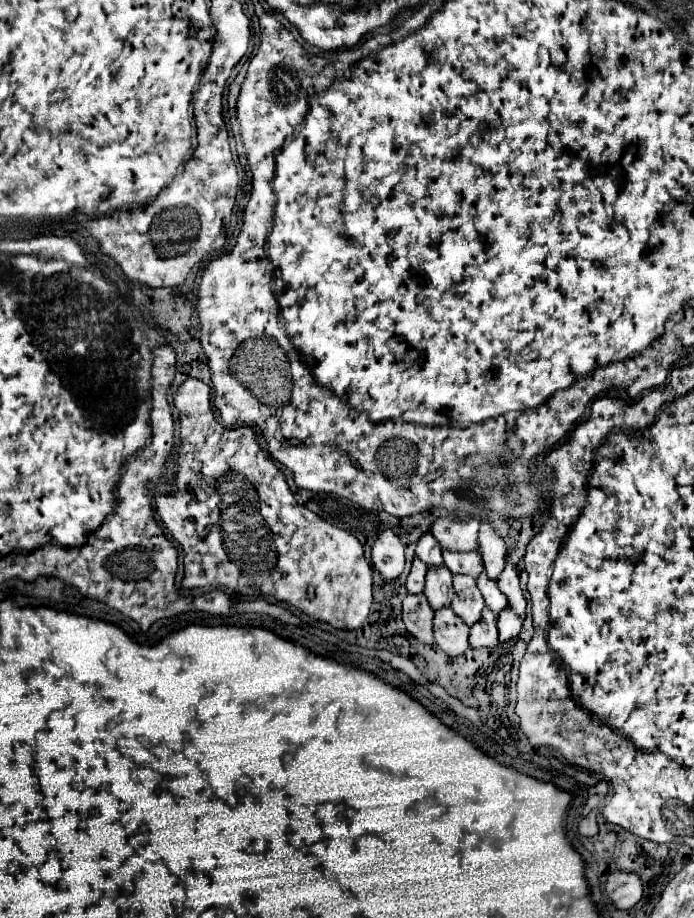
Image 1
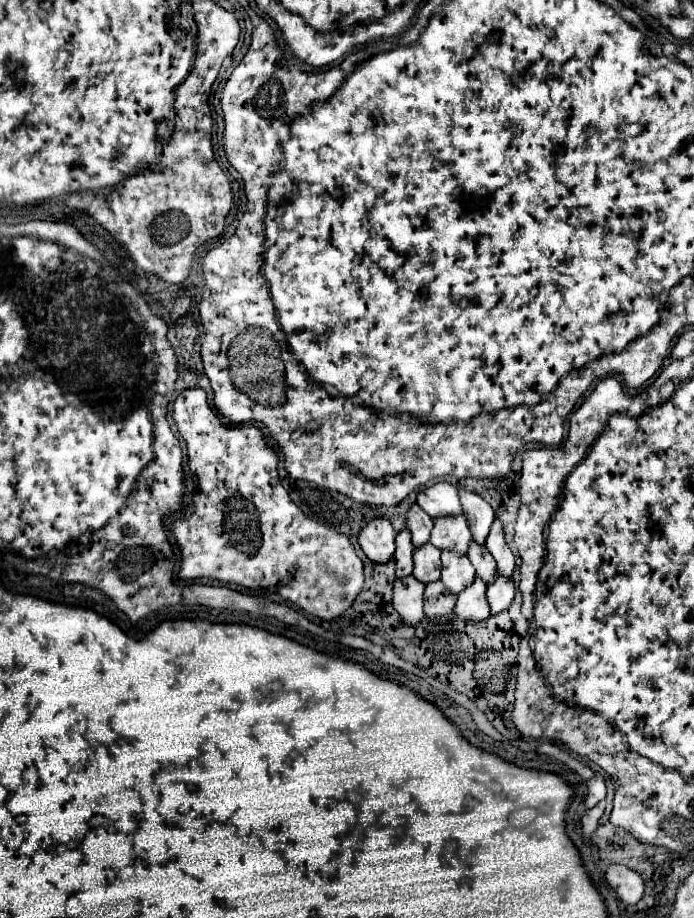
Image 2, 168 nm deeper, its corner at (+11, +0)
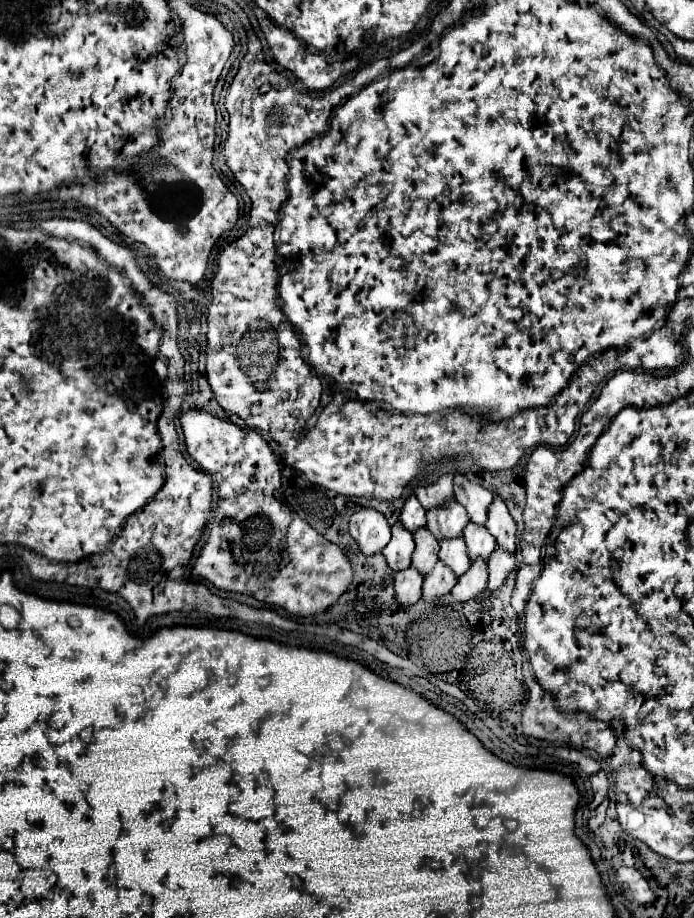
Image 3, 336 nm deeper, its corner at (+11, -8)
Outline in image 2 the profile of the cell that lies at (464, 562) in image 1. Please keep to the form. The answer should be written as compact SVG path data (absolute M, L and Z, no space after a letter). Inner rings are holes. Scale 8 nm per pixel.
M439 515L431 531L431 543L439 549L457 549L457 553L467 553L471 541L471 531L465 515Z

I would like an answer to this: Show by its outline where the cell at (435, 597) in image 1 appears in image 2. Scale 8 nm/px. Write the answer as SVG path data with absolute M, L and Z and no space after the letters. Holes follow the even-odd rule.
M425 543L413 551L413 575L421 579L423 583L437 581L441 575L441 559L439 559L439 549L431 543Z

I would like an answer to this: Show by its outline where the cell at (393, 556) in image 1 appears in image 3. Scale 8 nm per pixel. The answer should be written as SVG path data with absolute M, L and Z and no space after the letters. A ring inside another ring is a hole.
M361 509L349 521L349 533L357 541L359 551L367 557L385 549L391 539L391 527L383 513L375 509Z

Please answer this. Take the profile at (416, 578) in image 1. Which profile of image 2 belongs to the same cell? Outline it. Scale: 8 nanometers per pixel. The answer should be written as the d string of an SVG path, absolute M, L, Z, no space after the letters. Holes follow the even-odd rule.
M403 527L399 533L397 533L397 537L395 537L395 545L397 545L397 549L395 549L395 555L393 555L393 559L395 559L395 565L397 565L397 577L403 577L403 575L409 575L411 573L411 569L413 569L413 543L411 543L411 533L409 533L409 529L407 527Z

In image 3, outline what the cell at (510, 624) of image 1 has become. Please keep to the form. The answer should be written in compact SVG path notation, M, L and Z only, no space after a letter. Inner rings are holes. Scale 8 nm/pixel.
M497 547L487 565L489 565L489 585L487 585L487 589L497 591L507 581L507 575L517 567L517 561L505 549Z

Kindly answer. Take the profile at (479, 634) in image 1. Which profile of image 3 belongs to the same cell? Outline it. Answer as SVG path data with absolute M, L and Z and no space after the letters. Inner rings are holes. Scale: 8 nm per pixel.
M477 559L471 563L469 571L457 579L457 585L453 587L451 595L459 601L465 603L471 598L478 597L487 587L488 567L485 561Z

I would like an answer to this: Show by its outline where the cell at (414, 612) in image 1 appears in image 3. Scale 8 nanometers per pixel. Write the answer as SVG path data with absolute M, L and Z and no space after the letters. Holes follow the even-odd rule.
M415 569L399 571L395 575L395 599L399 605L409 607L421 601L421 585L423 585L423 575Z

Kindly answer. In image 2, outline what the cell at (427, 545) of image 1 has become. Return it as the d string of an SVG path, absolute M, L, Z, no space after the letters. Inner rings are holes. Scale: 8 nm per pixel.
M413 505L407 511L407 527L411 529L413 535L413 545L423 545L429 541L429 533L433 529L433 519L425 515L425 511L419 505Z

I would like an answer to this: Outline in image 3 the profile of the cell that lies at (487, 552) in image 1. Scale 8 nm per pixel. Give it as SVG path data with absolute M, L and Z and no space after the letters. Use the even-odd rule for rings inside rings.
M455 475L455 499L467 509L469 519L475 525L485 525L487 509L493 501L493 493L489 493L479 483L469 483L465 475Z

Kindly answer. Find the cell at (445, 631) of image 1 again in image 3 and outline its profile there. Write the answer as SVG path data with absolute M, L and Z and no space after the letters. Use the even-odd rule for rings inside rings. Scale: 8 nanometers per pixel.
M439 561L435 565L435 569L423 581L423 599L425 601L439 601L451 593L455 583L457 583L457 577L453 575L453 571Z

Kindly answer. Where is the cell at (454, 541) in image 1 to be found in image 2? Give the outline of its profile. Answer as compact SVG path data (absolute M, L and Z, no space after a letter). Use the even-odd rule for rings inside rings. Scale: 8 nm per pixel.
M439 481L439 483L419 491L417 505L421 505L423 511L429 513L431 517L463 513L461 503L459 503L459 495L457 495L457 487L447 481Z

